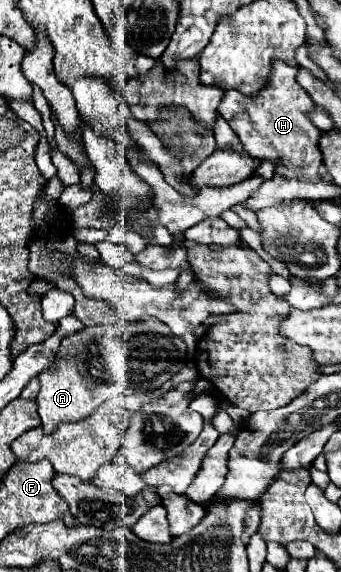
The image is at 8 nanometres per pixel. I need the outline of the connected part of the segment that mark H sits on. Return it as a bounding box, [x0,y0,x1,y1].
[218,61,322,181]

